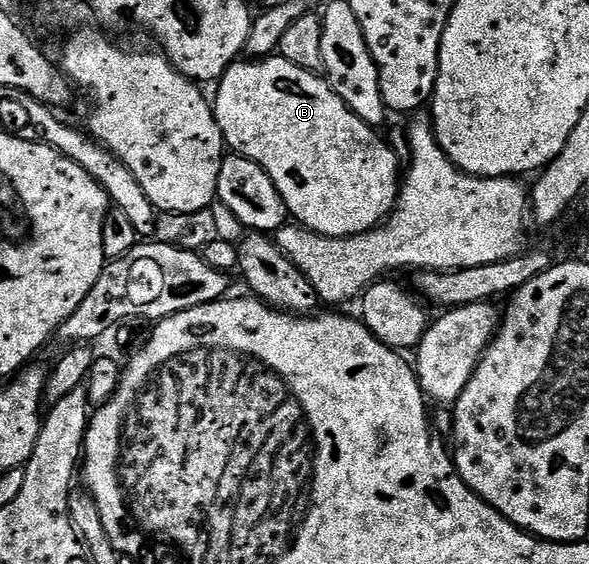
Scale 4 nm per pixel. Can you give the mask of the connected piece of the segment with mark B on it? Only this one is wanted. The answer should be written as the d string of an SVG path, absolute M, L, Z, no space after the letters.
M270 55L264 59L238 60L226 69L225 74L216 82L215 88L217 88L217 98L214 96L211 104L215 119L219 123L219 131L225 136L226 146L236 156L246 157L259 163L259 167L263 167L263 171L271 175L271 183L275 183L279 195L283 195L283 203L289 208L289 217L296 224L313 233L322 233L325 237L354 237L360 233L368 233L370 229L376 229L393 212L393 208L397 205L399 192L398 155L394 152L390 142L384 136L381 138L377 134L380 132L374 126L363 123L363 119L359 119L349 110L343 103L343 99L335 95L335 91L329 86L324 76L303 71L303 67L295 67L295 63L287 63L287 59L279 55Z

